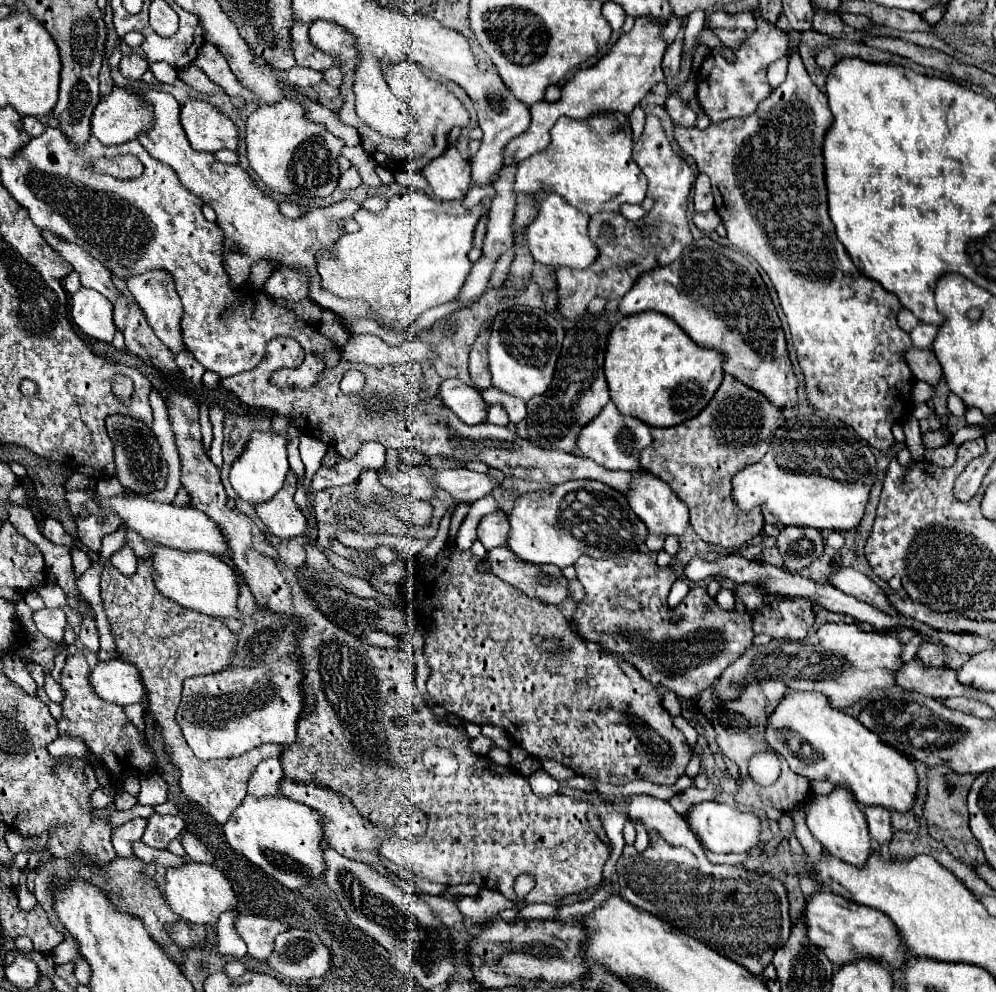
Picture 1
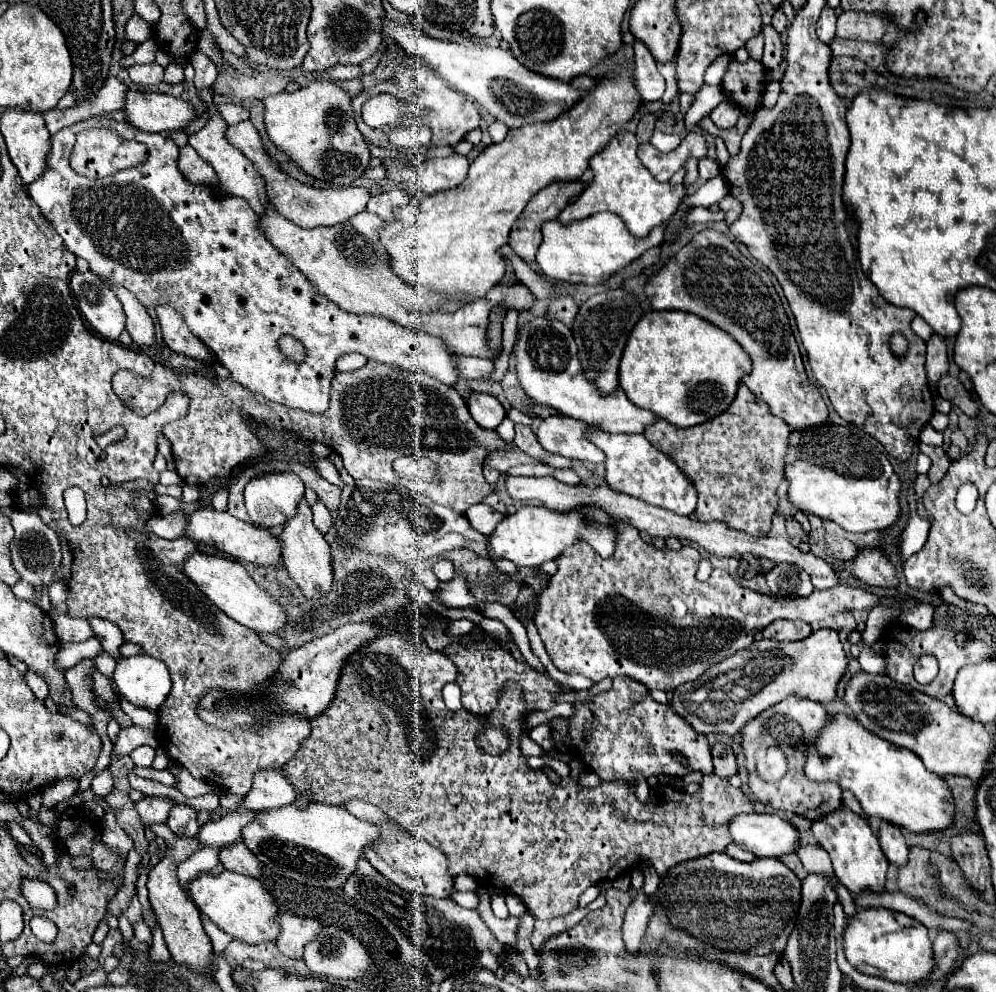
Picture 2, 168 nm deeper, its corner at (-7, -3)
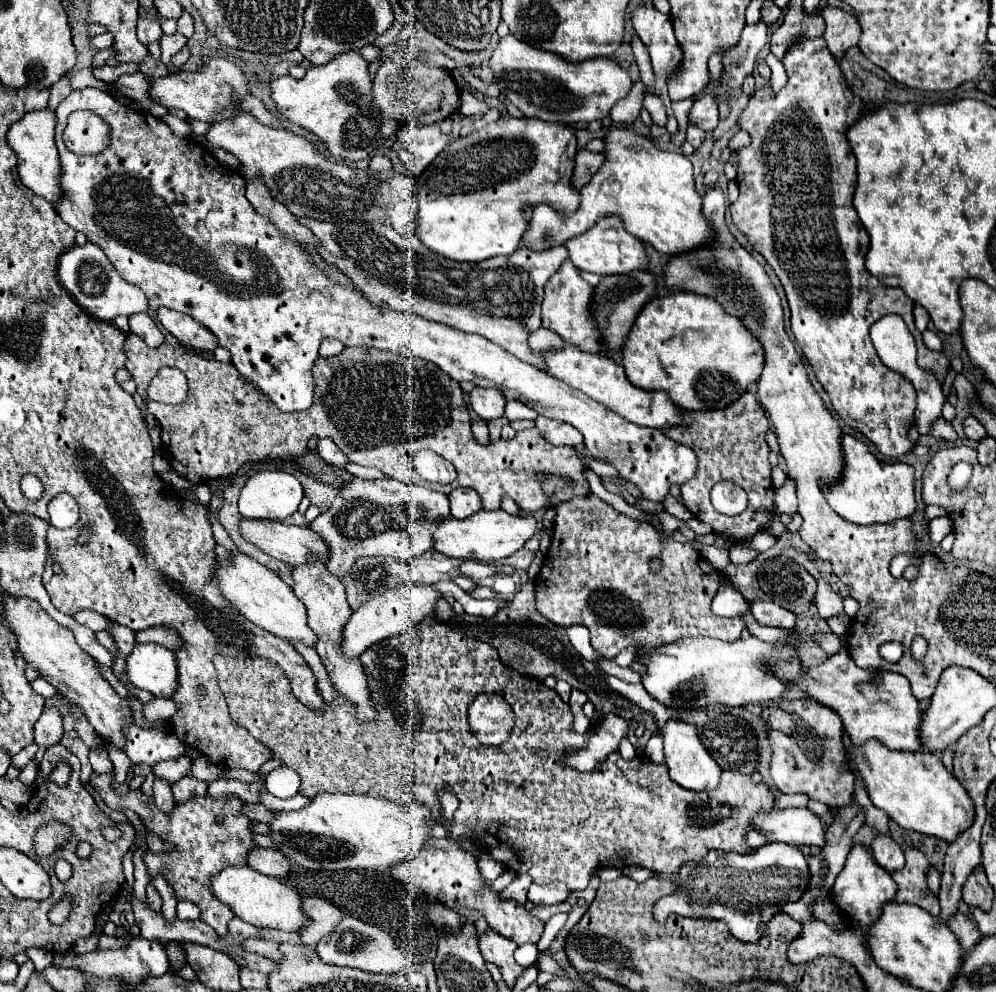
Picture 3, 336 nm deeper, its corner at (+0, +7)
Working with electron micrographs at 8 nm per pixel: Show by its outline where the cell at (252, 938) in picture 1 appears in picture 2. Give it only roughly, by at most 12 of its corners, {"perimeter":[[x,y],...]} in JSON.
{"perimeter":[[277,915],[277,951],[301,959],[321,929],[315,919]]}

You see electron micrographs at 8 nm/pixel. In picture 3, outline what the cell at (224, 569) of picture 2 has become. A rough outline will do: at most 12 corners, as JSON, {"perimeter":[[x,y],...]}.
{"perimeter":[[232,555],[222,595],[254,625],[314,647],[306,607],[272,569]]}

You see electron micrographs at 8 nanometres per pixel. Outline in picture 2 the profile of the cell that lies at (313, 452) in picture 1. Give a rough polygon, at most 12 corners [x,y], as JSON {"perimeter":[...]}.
{"perimeter":[[317,499],[313,509],[313,523],[319,531],[327,533],[331,515]]}

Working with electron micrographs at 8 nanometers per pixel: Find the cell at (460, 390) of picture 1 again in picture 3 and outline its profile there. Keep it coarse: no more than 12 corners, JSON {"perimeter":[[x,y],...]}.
{"perimeter":[[476,387],[470,393],[474,413],[504,417],[506,399],[498,389]]}

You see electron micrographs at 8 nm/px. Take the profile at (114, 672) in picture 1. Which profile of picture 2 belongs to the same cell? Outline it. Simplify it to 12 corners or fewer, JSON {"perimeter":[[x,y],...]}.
{"perimeter":[[149,655],[117,661],[121,697],[159,709],[171,691],[167,667]]}

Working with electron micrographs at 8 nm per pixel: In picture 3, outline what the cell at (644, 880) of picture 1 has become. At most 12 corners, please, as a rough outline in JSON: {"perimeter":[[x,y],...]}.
{"perimeter":[[796,845],[750,855],[710,851],[678,871],[654,907],[722,919],[754,943],[802,897],[808,861]]}

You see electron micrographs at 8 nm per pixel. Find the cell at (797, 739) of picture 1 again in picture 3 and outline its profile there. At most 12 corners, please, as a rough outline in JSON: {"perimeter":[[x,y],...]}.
{"perimeter":[[848,749],[872,803],[952,843],[974,823],[966,787],[932,753]]}

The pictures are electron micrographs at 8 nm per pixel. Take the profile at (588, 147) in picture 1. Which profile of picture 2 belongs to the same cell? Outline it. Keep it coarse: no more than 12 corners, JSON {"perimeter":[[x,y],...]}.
{"perimeter":[[633,133],[591,159],[593,179],[561,223],[599,211],[647,237],[669,221],[683,187],[657,183]]}

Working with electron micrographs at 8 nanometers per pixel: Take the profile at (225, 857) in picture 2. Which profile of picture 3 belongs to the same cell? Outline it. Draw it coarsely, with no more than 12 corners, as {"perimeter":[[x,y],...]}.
{"perimeter":[[252,849],[248,865],[270,877],[286,877],[288,857],[276,849]]}

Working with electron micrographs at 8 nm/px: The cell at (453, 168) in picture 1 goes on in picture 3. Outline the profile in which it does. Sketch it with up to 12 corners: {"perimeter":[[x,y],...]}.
{"perimeter":[[408,123],[398,145],[412,157],[408,173],[418,177],[456,133],[438,125]]}

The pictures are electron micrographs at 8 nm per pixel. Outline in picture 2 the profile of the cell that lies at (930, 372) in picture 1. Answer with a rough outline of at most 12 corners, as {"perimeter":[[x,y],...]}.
{"perimeter":[[949,373],[937,385],[939,397],[957,405],[965,415],[979,407],[957,377]]}

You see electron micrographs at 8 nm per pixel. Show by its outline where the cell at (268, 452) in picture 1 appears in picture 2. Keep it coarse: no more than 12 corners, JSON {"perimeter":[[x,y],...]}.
{"perimeter":[[291,471],[245,485],[253,523],[281,525],[295,515],[303,481]]}

